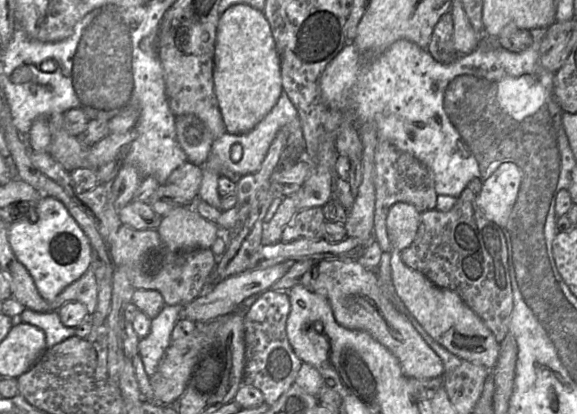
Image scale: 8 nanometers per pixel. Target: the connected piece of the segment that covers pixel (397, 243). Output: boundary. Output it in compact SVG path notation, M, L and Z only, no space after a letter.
M404 202L393 204L388 211L386 227L392 249L400 252L414 240L421 212L413 205Z

